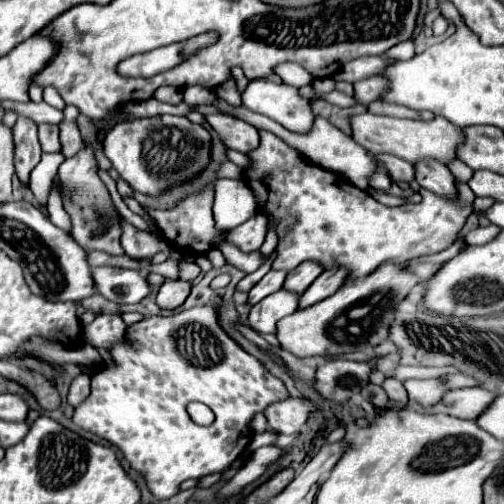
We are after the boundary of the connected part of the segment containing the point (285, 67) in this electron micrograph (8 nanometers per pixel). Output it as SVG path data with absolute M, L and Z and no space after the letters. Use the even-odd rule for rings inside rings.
M282 62L282 64L274 66L272 72L274 72L284 84L296 86L296 88L302 88L302 86L314 82L314 76L312 76L306 68L302 68L300 64L296 64L296 62Z

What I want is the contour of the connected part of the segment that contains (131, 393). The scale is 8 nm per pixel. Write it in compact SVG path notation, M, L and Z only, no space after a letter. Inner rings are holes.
M212 306L190 308L172 316L142 318L126 328L126 340L112 346L110 356L110 366L106 364L94 370L92 392L76 408L72 420L84 430L116 444L124 452L130 466L144 474L150 492L158 500L174 496L178 486L188 478L200 480L202 476L228 470L252 438L250 422L254 414L264 412L270 404L290 396L280 378L272 376L258 358L242 350L242 346L224 332L218 322L218 310ZM190 402L202 402L216 414L210 428L198 426L190 420L186 412Z

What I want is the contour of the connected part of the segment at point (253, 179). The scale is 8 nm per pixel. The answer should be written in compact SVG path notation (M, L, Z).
M258 130L258 132L260 132L258 148L246 154L250 164L244 170L244 182L256 196L258 210L268 218L268 228L274 228L278 234L278 246L276 246L276 258L272 262L272 270L290 272L304 260L318 260L324 268L344 266L346 270L350 270L348 280L362 278L368 276L372 270L376 270L380 264L390 260L400 264L410 258L442 252L454 242L458 230L472 214L472 202L476 196L466 182L456 182L458 196L454 200L448 200L444 196L420 188L422 202L388 208L378 204L366 190L360 190L352 182L348 182L346 176L310 162L298 150L290 148L284 140L280 140L276 134L268 130Z

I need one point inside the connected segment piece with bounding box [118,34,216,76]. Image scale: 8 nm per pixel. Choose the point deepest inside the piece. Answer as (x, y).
(158, 60)

